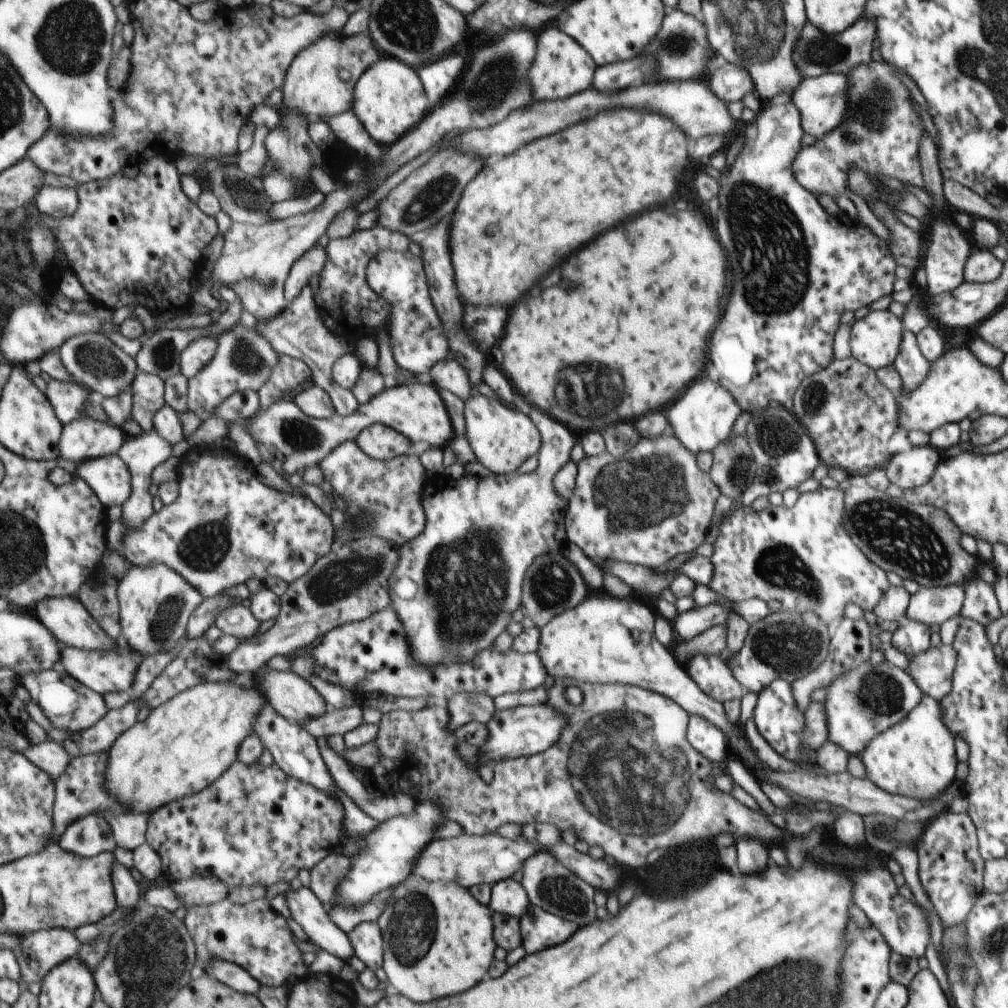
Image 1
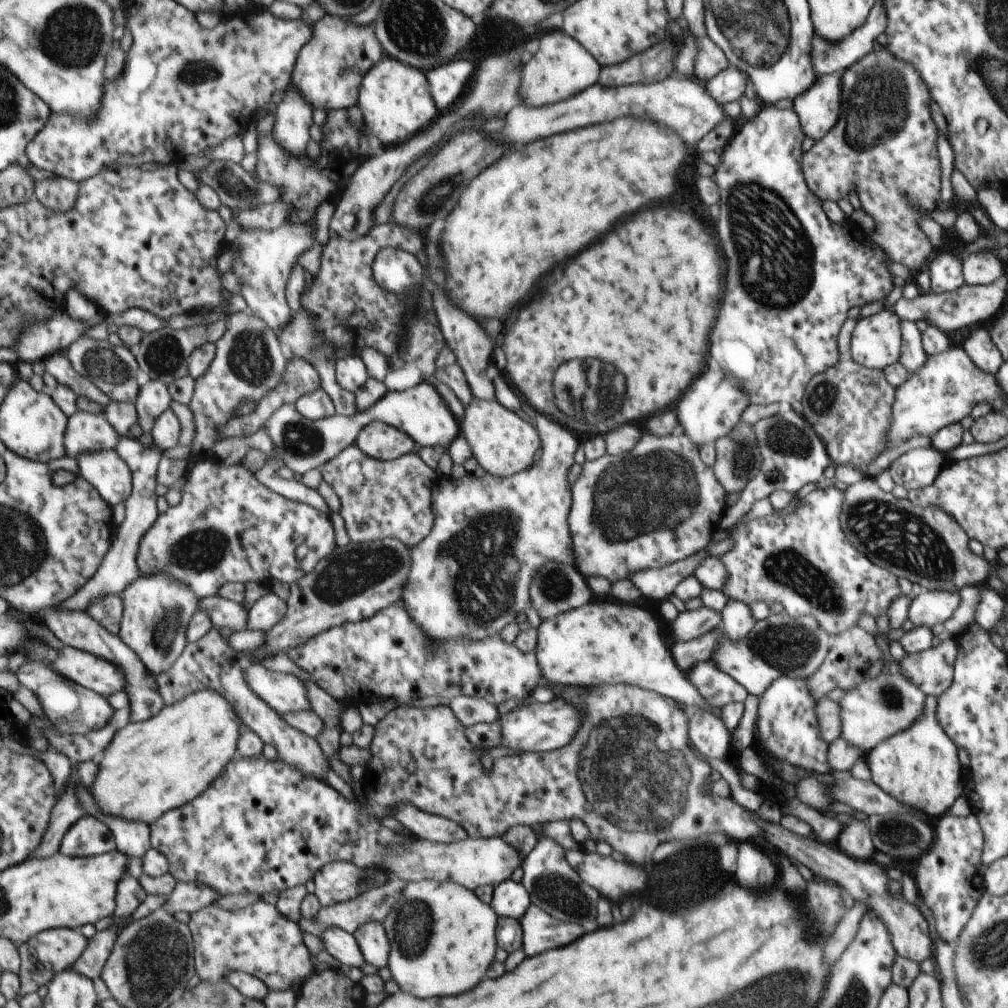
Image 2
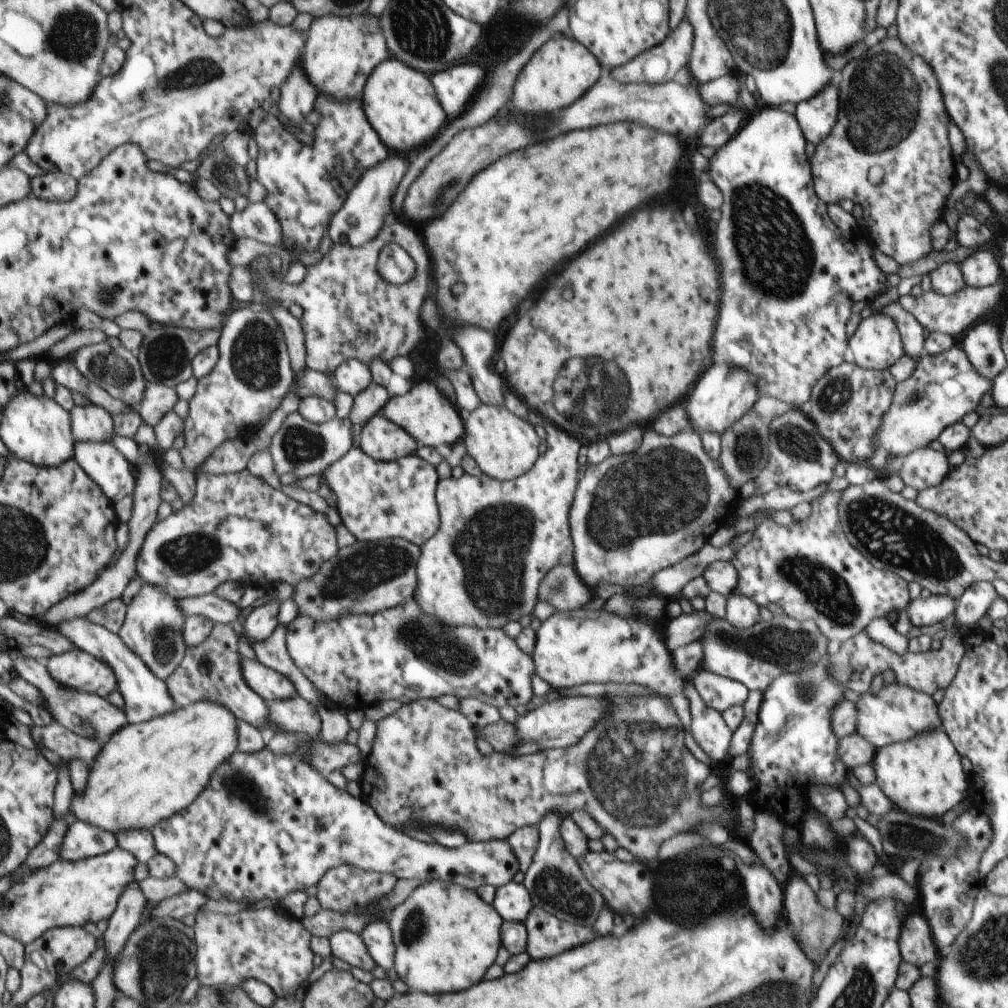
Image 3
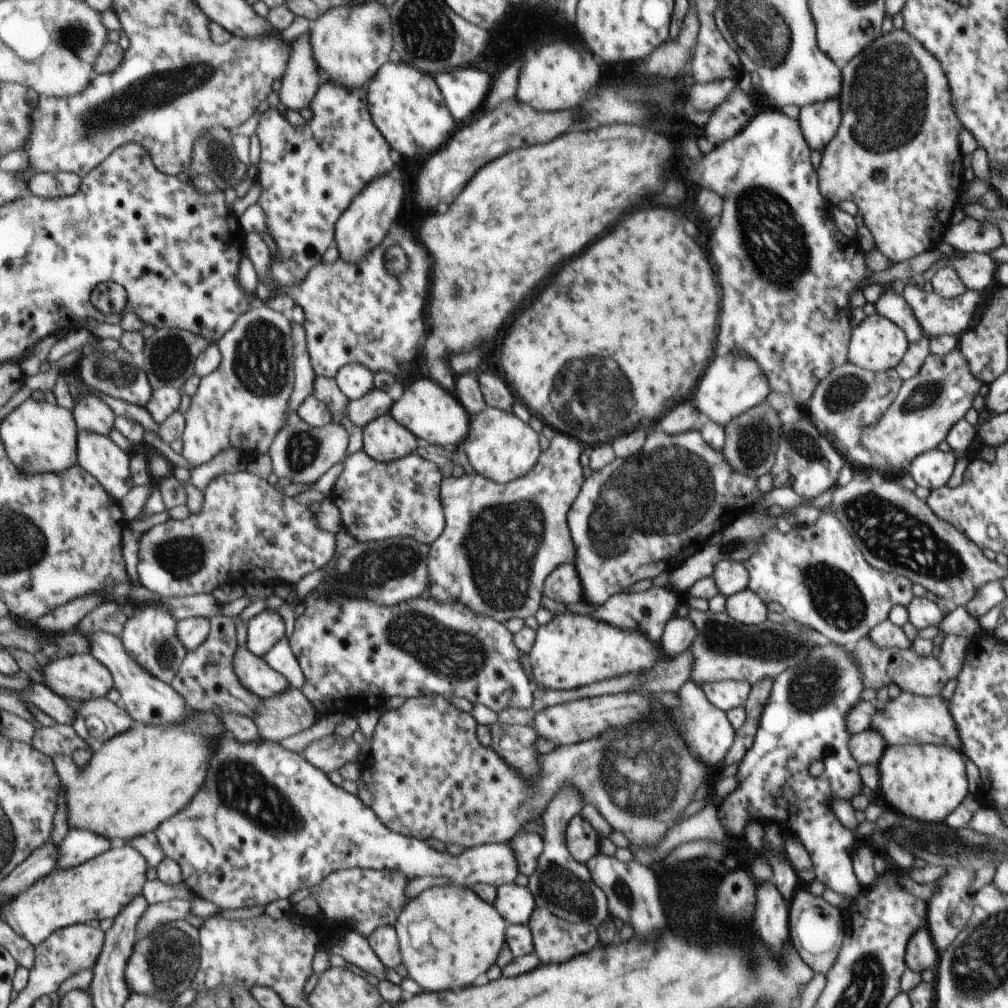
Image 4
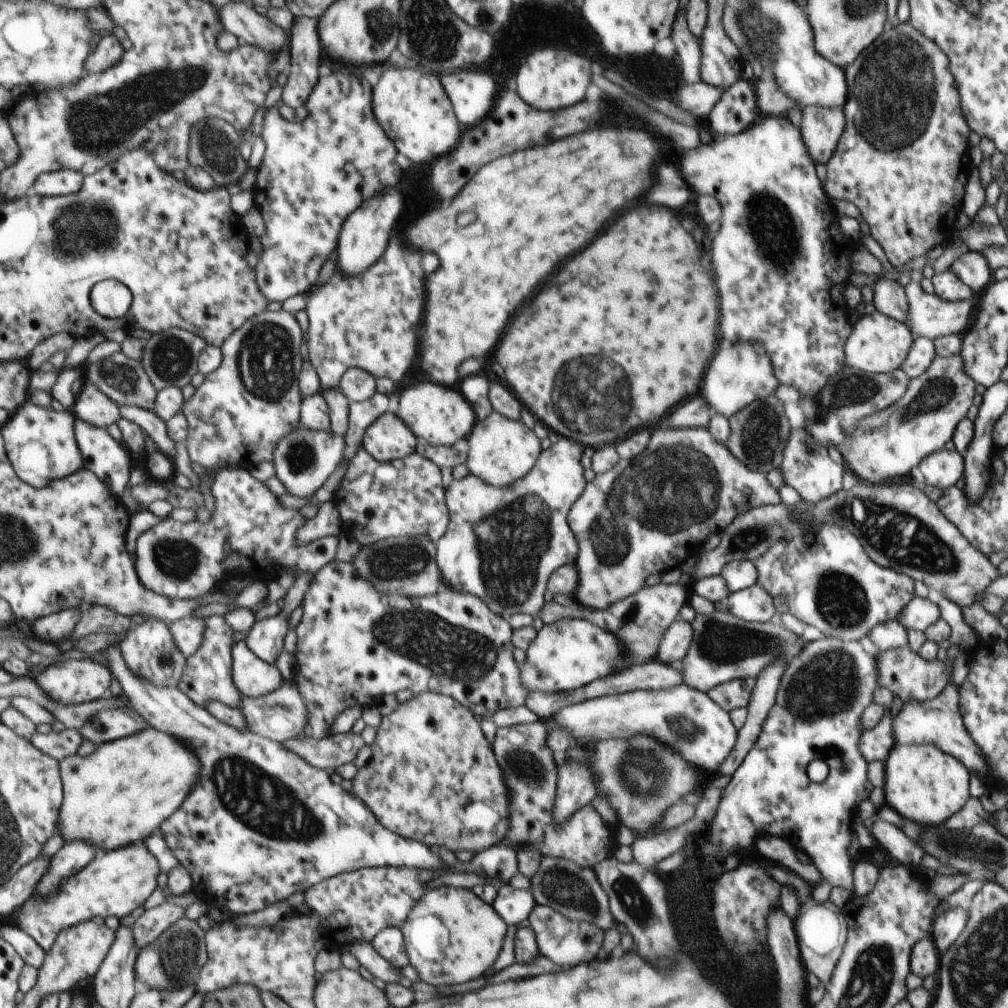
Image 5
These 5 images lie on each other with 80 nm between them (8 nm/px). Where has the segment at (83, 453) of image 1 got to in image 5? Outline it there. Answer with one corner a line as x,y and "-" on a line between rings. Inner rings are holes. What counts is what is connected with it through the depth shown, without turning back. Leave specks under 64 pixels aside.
90,379
85,381
72,411
77,418
104,429
123,417
120,406

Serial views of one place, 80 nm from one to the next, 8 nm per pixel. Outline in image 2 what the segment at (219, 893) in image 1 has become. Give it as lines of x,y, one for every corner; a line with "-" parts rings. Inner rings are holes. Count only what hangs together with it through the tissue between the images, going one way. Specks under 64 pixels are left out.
180,882
168,896
168,901
163,908
171,914
187,912
192,915
199,909
217,903
217,900
220,900
219,896
218,892
210,886
194,882

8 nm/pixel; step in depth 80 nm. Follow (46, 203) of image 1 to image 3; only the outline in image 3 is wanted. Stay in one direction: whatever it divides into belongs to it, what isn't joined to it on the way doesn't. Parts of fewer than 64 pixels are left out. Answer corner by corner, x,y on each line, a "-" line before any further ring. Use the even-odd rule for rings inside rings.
45,172
31,179
33,194
53,202
67,202
75,198
78,184
79,180
64,172

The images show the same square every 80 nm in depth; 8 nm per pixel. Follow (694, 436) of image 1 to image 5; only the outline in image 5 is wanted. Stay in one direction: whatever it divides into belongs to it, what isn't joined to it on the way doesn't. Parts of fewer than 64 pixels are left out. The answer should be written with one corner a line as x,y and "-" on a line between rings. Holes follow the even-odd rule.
737,342
723,346
723,350
711,358
711,366
707,366
707,376
703,378
701,396
715,413
729,418
747,405
769,396
778,385
777,375
774,374
774,367
763,345

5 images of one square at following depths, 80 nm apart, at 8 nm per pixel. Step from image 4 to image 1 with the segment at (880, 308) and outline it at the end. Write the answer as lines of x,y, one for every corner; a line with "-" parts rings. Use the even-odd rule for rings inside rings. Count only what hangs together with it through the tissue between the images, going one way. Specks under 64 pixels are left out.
902,329
901,348
893,365
902,380
901,394
917,388
929,372
930,363
919,350
916,335
910,330

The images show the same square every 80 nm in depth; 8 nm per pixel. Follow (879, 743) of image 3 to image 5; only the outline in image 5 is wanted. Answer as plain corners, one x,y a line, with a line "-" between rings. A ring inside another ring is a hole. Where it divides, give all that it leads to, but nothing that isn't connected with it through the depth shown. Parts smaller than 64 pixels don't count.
949,678
945,688
934,699
903,703
903,707
892,720
894,742
897,745
933,745
938,747
939,750
958,759
967,770
974,772
980,778
985,787
989,788
989,784
985,784
990,776
986,758
966,729
958,702
958,686
953,684

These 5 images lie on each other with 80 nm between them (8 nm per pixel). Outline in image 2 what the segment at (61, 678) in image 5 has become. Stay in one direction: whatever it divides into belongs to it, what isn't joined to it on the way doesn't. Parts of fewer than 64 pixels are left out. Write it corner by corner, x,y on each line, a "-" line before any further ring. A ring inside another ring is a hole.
63,642
51,666
65,678
104,697
121,692
126,687
124,672
115,663

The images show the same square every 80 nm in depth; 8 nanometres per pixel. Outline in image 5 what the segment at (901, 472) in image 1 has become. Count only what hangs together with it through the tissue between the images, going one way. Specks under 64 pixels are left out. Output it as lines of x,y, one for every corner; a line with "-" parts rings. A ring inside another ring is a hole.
944,448
922,458
922,461
917,467
924,476
925,485
935,486
935,488
942,489
954,486
955,482
961,478
964,469
962,455
957,451
946,450

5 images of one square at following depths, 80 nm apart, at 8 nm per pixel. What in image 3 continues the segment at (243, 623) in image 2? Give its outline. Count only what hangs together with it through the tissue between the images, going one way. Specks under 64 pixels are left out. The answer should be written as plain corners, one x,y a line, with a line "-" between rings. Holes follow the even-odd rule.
215,593
178,599
187,617
201,615
214,623
232,623
241,616
241,609

